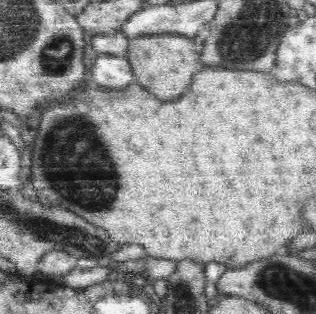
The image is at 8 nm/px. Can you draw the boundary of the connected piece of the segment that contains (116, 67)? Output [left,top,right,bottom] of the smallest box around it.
[91,54,137,89]

